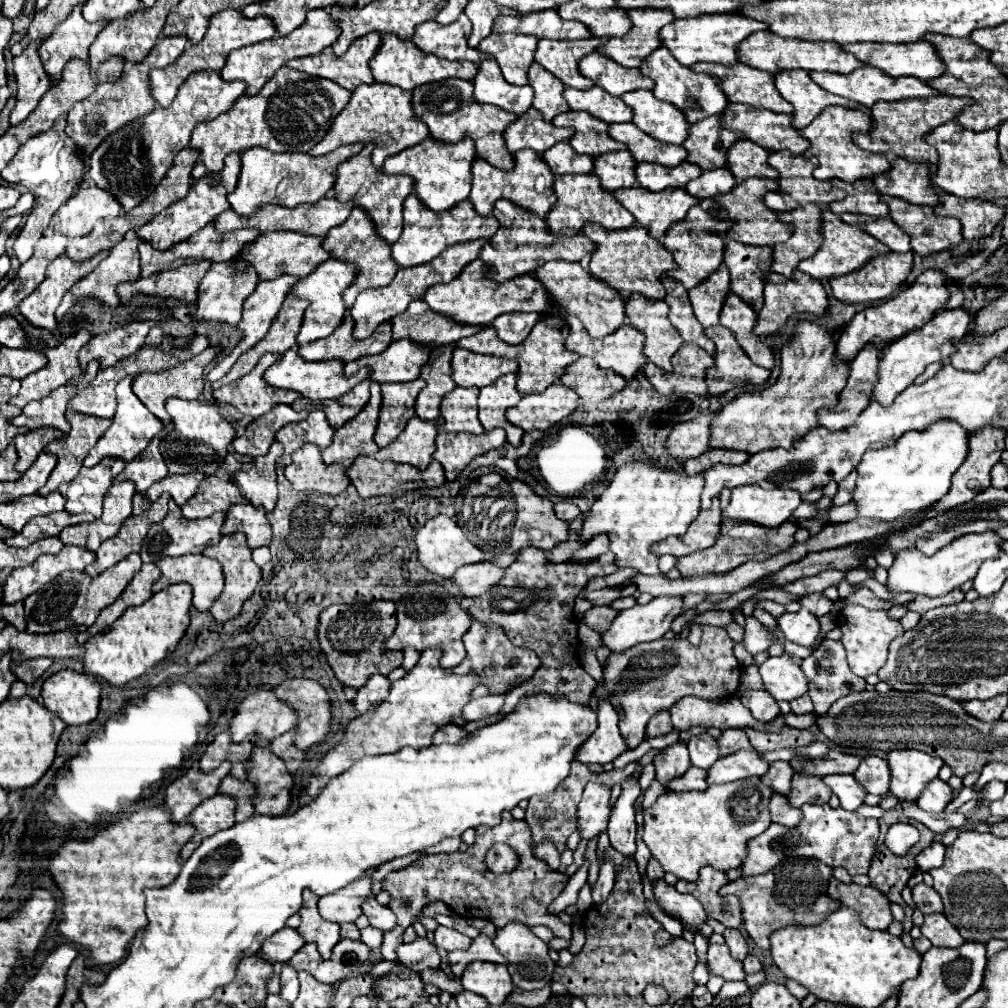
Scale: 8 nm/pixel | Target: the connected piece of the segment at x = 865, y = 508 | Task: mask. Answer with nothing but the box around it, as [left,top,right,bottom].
[854,419,970,521]

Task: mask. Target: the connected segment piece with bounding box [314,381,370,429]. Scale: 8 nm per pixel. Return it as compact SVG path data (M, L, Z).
M362 381L352 391L348 391L348 395L342 395L340 399L324 401L324 403L314 403L314 407L322 409L326 413L330 427L338 429L346 421L356 417L360 409L368 403L368 399L370 399L370 381Z

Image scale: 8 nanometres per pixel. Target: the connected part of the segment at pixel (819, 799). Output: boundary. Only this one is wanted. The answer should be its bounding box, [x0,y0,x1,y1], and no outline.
[788,773,832,807]

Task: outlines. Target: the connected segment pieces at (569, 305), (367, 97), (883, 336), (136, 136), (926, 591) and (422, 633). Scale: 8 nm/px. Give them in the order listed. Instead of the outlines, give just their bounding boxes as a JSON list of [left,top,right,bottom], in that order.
[[534,261,624,339],[308,83,428,169],[836,269,950,361],[88,71,244,211],[886,531,1002,595],[388,579,472,667]]

